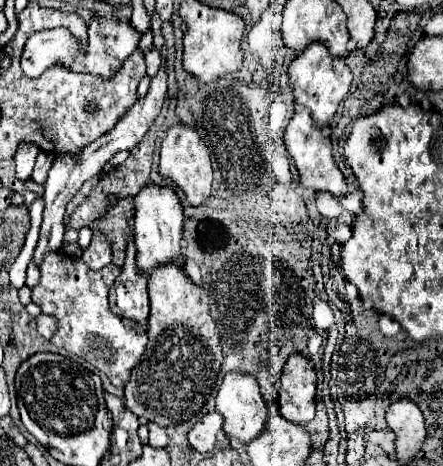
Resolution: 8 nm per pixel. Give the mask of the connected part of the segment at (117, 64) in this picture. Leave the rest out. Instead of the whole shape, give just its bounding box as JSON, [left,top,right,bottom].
[22,17,140,79]

